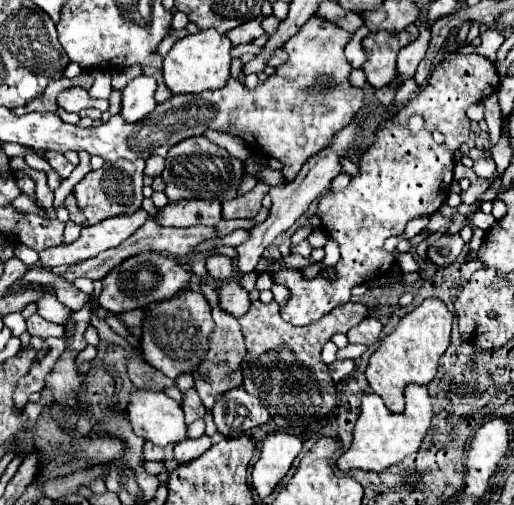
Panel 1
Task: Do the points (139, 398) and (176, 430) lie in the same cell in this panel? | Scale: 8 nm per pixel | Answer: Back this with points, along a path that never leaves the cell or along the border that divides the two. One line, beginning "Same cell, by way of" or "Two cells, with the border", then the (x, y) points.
Same cell, by way of (155, 413)

